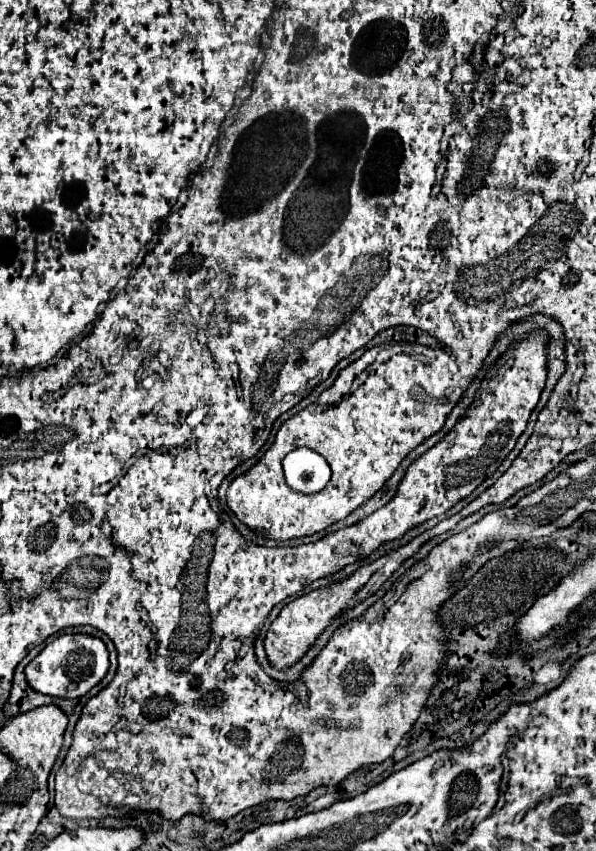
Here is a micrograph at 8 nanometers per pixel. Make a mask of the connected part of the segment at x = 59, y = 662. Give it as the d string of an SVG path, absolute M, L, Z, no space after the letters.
M76 633L62 635L48 643L40 655L36 655L26 665L26 681L28 685L44 695L60 697L60 699L78 699L86 695L92 687L96 687L104 675L108 673L108 649L102 639Z

